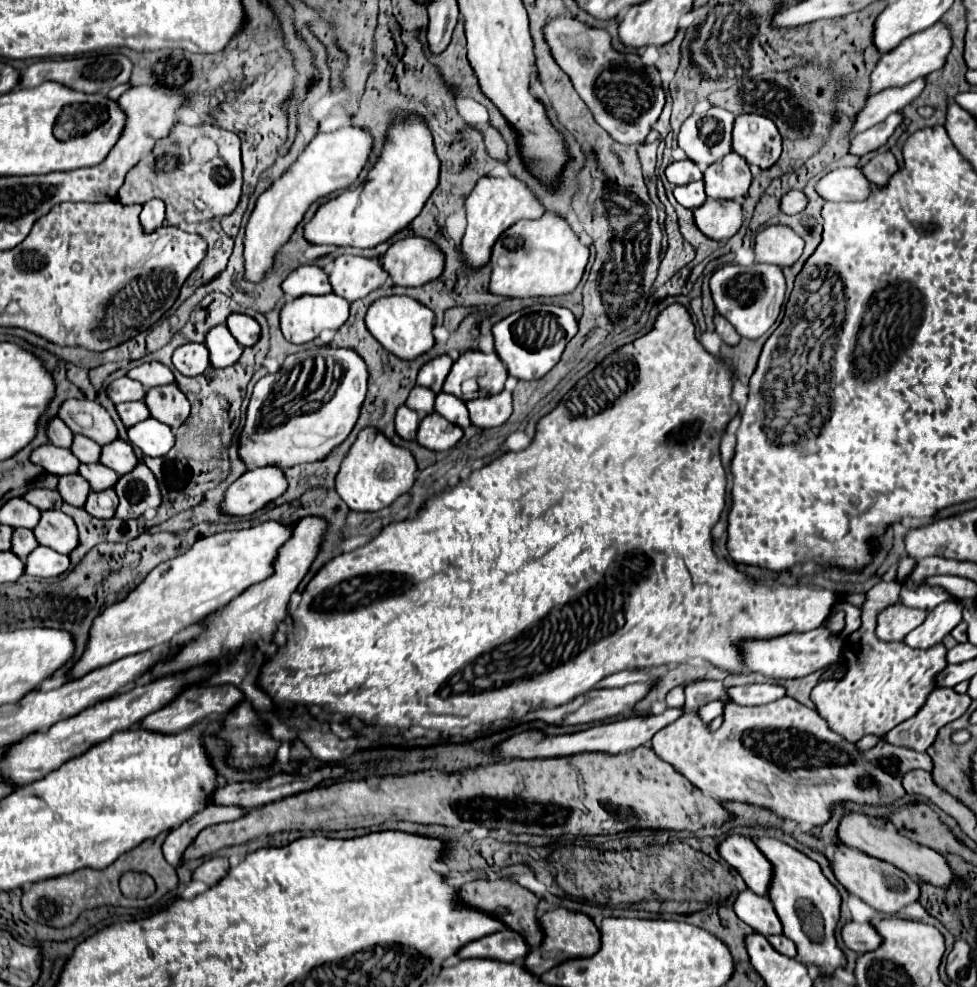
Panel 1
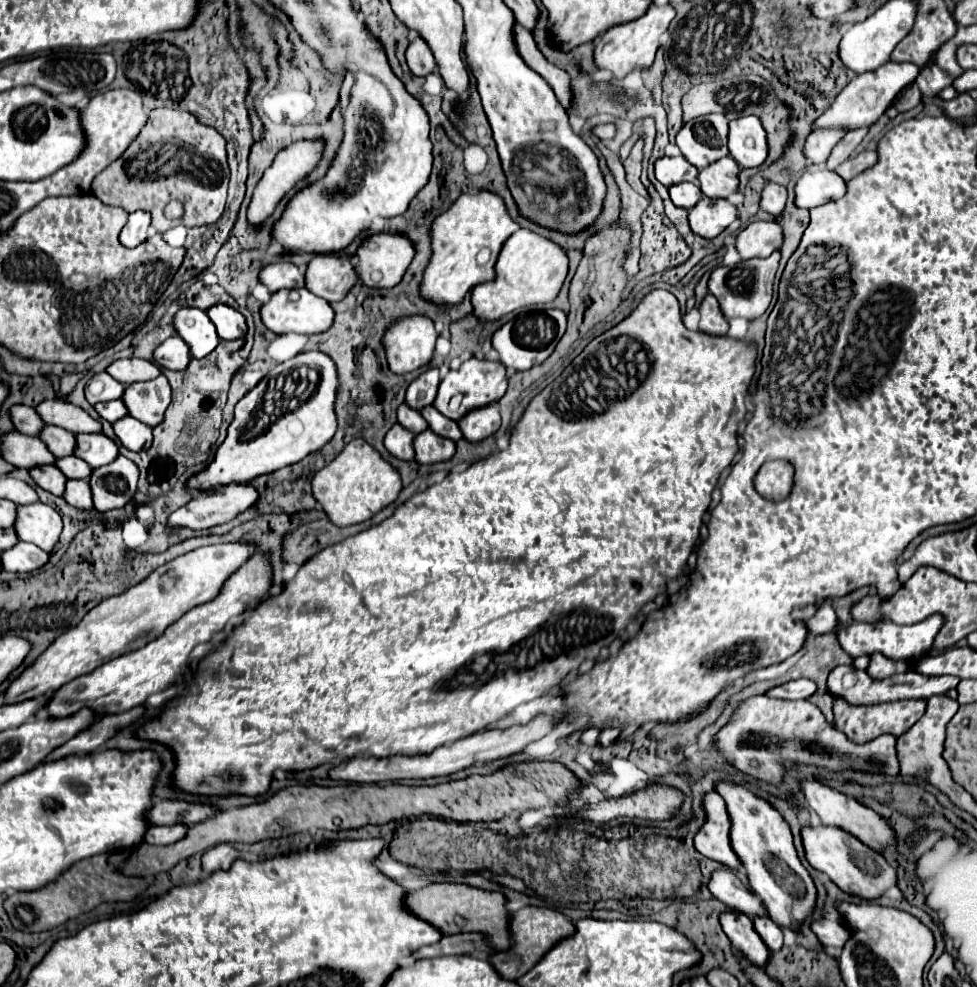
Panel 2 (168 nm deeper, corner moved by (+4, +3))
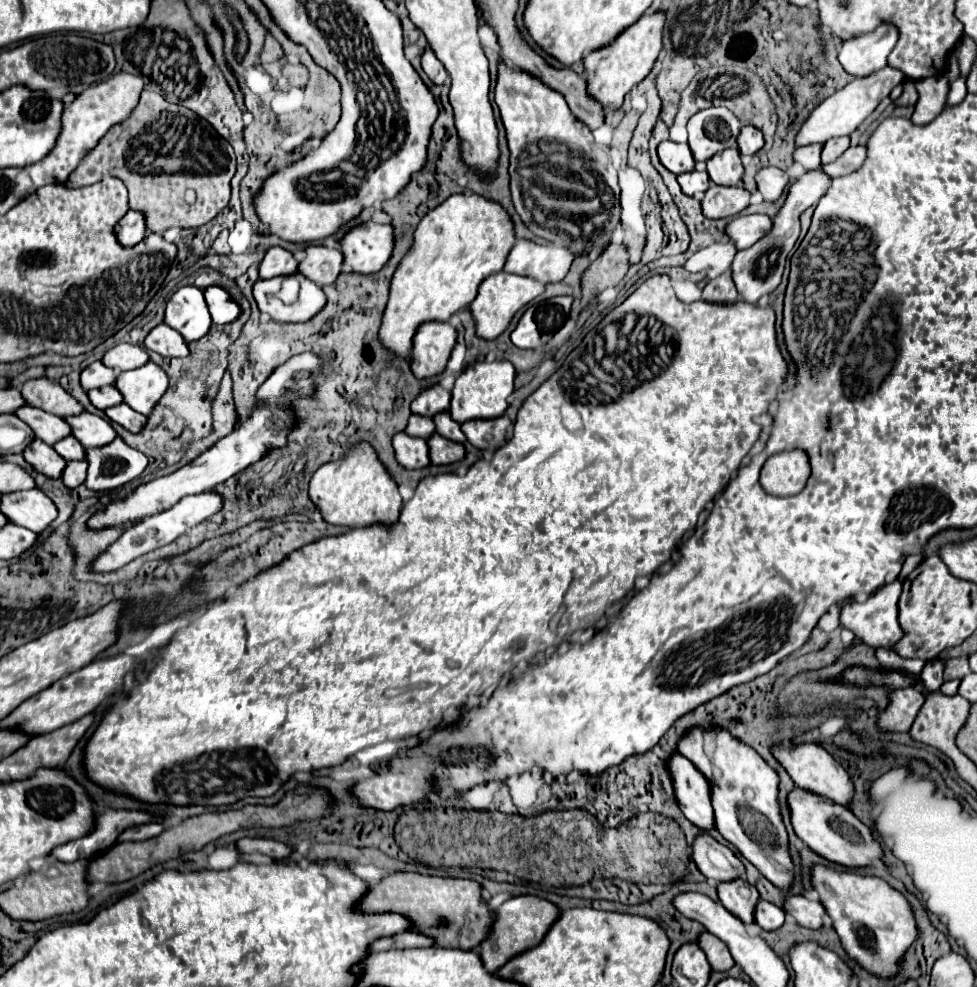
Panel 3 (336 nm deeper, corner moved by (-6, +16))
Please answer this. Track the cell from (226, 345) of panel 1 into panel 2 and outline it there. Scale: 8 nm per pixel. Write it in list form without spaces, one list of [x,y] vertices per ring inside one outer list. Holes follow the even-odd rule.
[[[184,307],[174,315],[172,323],[176,335],[188,345],[190,355],[196,359],[206,357],[206,353],[220,343],[220,337],[214,333],[214,325],[210,325],[206,313],[200,309]]]

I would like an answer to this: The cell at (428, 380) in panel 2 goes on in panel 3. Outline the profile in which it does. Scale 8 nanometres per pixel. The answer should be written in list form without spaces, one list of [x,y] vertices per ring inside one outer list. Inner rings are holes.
[[[432,384],[416,396],[416,400],[412,402],[412,412],[434,416],[440,410],[448,410],[448,402],[450,402],[448,390],[444,390],[440,384]]]

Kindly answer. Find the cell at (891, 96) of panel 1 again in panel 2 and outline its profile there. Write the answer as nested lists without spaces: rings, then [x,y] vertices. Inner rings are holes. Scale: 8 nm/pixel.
[[[810,133],[802,149],[806,163],[810,167],[822,167],[840,137],[844,137],[844,133]]]

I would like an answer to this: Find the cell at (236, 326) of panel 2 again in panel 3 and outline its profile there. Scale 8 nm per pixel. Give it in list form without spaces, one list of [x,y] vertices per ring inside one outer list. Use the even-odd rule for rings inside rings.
[[[210,286],[204,290],[206,304],[210,308],[214,324],[232,324],[236,316],[240,316],[240,306],[228,296],[228,292],[220,286]]]

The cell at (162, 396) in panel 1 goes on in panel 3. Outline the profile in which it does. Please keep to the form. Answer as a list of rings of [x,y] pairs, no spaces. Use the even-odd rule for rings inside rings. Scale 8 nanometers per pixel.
[[[148,362],[142,368],[120,372],[116,380],[116,388],[122,392],[124,402],[134,408],[136,412],[148,416],[152,414],[152,408],[164,396],[168,390],[168,374],[164,374],[164,368]]]

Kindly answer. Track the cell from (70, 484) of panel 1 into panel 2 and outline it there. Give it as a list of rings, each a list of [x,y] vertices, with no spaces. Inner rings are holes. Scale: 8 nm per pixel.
[[[38,465],[34,469],[30,469],[30,477],[36,481],[38,487],[50,491],[52,495],[62,495],[62,487],[66,483],[66,477],[62,477],[62,473],[58,473],[58,469],[54,465]]]

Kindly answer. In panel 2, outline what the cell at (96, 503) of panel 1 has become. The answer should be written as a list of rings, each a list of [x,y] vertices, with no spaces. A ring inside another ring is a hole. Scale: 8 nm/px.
[[[68,479],[62,499],[76,509],[94,509],[90,501],[90,485],[84,479]]]

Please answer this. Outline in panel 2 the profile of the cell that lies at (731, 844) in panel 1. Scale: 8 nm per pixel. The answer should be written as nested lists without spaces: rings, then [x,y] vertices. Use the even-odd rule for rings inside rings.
[[[708,791],[702,797],[702,805],[706,811],[706,823],[696,831],[694,847],[704,857],[724,863],[730,869],[738,869],[740,865],[730,849],[730,839],[728,839],[730,817],[726,817],[722,797],[718,797],[718,793],[714,793],[714,791]]]

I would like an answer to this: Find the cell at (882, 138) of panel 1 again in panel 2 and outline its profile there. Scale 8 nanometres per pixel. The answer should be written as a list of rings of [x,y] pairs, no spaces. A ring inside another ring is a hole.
[[[858,129],[858,131],[850,131],[850,133],[846,133],[836,145],[834,145],[834,149],[832,149],[832,153],[828,155],[828,159],[826,159],[826,169],[836,169],[840,163],[844,163],[848,157],[850,157],[850,153],[856,149],[856,145],[862,141],[862,137],[868,133],[868,129]]]

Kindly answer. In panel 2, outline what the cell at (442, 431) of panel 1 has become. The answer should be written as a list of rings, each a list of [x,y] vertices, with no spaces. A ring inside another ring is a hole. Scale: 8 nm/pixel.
[[[430,429],[414,437],[414,449],[416,449],[416,461],[420,465],[434,465],[434,463],[450,461],[456,453],[456,447],[452,441],[446,441],[444,437],[430,433]]]

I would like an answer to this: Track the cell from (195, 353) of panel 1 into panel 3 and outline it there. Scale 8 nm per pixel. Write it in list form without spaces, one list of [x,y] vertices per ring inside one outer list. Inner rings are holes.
[[[158,324],[144,342],[146,350],[154,350],[160,356],[168,356],[168,358],[182,358],[188,356],[188,342],[184,342],[184,338],[180,336],[180,332],[176,332],[174,328],[168,328],[166,324]]]

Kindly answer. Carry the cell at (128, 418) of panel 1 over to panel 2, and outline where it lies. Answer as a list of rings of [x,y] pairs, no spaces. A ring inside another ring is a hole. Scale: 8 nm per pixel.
[[[116,399],[116,401],[106,401],[106,403],[96,403],[94,409],[96,409],[96,413],[98,413],[102,419],[106,419],[106,421],[110,421],[110,423],[114,423],[114,421],[118,421],[118,419],[122,419],[122,417],[128,415],[128,413],[126,413],[126,407],[122,405],[120,399]]]

